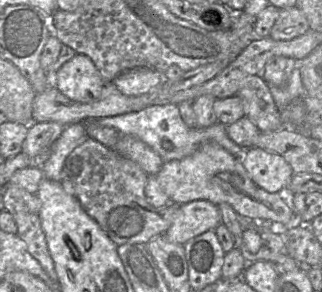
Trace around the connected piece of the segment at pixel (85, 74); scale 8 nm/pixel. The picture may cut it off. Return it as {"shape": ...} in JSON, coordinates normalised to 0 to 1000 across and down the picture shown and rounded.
{"shape":[[[236,185],[196,219],[171,257],[171,298],[211,339],[273,353],[314,325],[326,295],[307,243],[286,205]]]}

